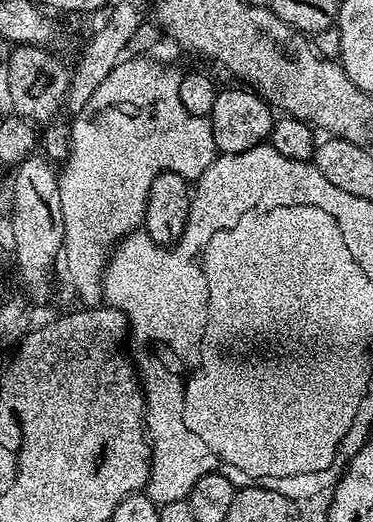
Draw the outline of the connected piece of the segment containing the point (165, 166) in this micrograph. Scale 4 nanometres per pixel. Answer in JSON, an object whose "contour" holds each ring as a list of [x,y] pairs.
{"contour":[[[145,55],[129,59],[123,59],[111,70],[87,105],[73,117],[74,125],[71,123],[68,128],[70,155],[61,165],[58,178],[60,198],[56,201],[56,211],[62,215],[64,226],[64,262],[68,264],[74,292],[87,308],[103,303],[102,274],[108,257],[124,237],[143,227],[150,187],[156,177],[161,172],[175,172],[185,180],[196,182],[216,155],[209,119],[188,114],[184,102],[180,102],[179,73],[148,60],[152,58]]]}

